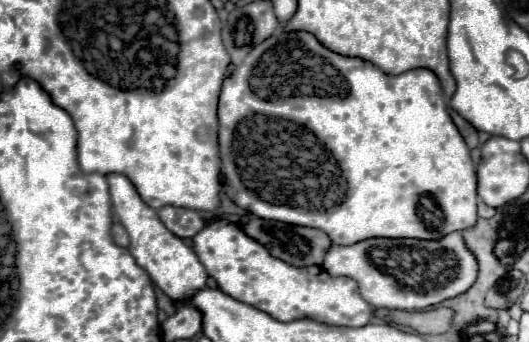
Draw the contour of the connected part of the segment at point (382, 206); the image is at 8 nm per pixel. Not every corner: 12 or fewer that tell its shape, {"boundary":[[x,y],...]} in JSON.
{"boundary":[[277,30],[223,80],[227,195],[349,246],[477,222],[433,70]]}

